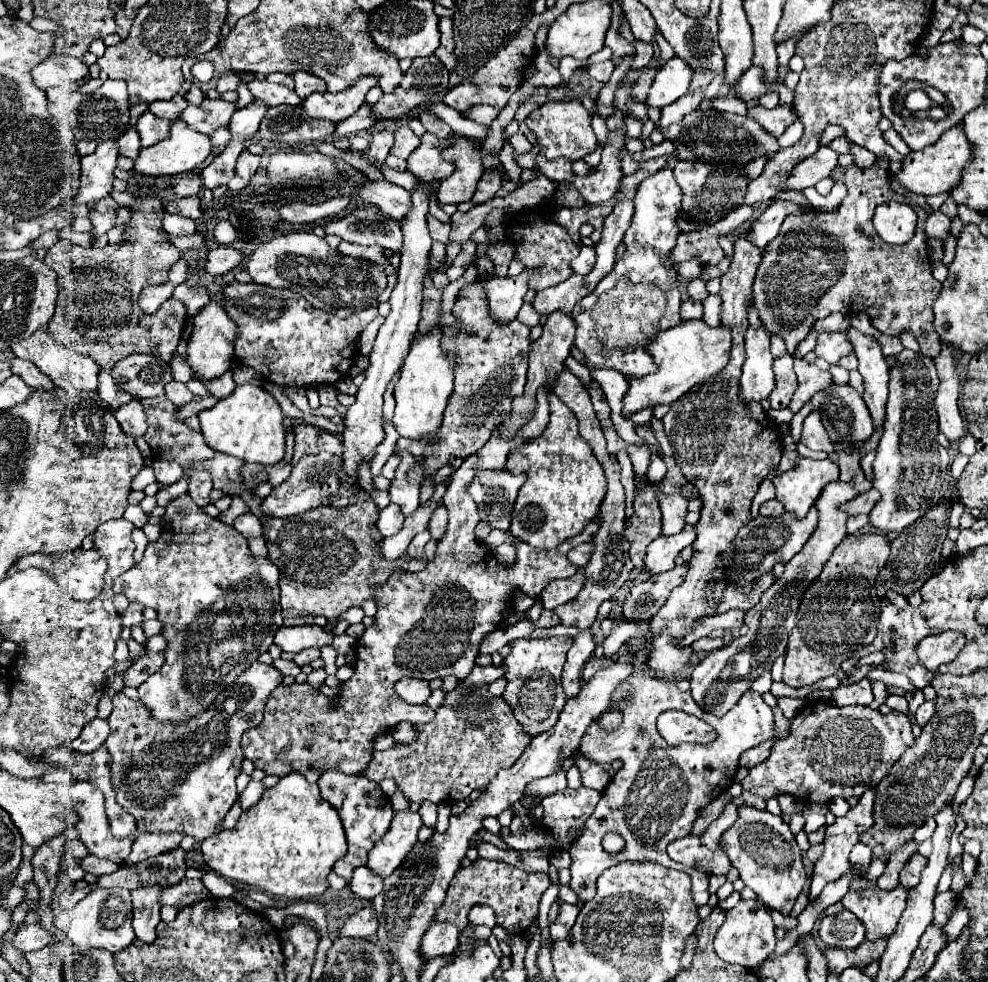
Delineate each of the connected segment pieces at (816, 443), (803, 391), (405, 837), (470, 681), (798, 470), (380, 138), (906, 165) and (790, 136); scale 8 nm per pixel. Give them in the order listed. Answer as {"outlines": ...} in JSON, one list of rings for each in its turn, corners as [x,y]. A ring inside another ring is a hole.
{"outlines":[[[[810,412],[804,420],[804,430],[802,430],[802,444],[808,446],[810,450],[824,450],[828,454],[834,454],[834,446],[822,426],[821,416],[818,412]]],[[[802,358],[794,360],[794,370],[798,376],[798,388],[794,392],[794,400],[792,400],[792,410],[794,414],[810,400],[810,396],[814,392],[820,392],[822,388],[828,388],[832,384],[832,376],[824,370],[818,370],[816,364],[808,364]]],[[[394,812],[390,830],[378,844],[368,852],[368,868],[376,876],[390,876],[406,858],[410,848],[418,842],[418,828],[422,826],[422,818],[418,812]]],[[[502,664],[500,666],[486,666],[486,668],[482,668],[482,666],[474,666],[472,668],[472,672],[470,672],[470,676],[466,678],[466,680],[462,680],[460,684],[462,686],[482,686],[482,684],[492,684],[494,680],[498,680],[498,678],[502,678],[506,672],[504,672],[504,668],[502,668]]],[[[800,458],[798,464],[774,478],[776,498],[784,504],[786,512],[804,518],[808,508],[814,506],[822,488],[838,480],[838,466],[832,460],[810,460]]],[[[392,130],[376,132],[376,134],[372,136],[372,140],[374,140],[374,142],[370,144],[368,154],[370,154],[372,158],[376,158],[376,160],[384,160],[384,158],[388,156],[392,144],[394,144],[394,132],[392,132]]],[[[954,126],[950,128],[948,132],[944,132],[936,144],[932,144],[930,148],[924,148],[922,152],[910,152],[908,156],[904,156],[902,160],[902,172],[898,172],[898,176],[890,176],[894,178],[900,186],[904,186],[908,192],[914,192],[914,194],[924,194],[924,196],[936,196],[936,194],[942,194],[942,192],[950,192],[958,182],[960,182],[960,172],[962,168],[972,160],[972,146],[962,130],[962,126]]],[[[796,120],[792,126],[788,126],[786,128],[786,132],[778,138],[778,142],[780,142],[780,148],[784,148],[784,146],[794,146],[802,137],[804,131],[803,124]]]]}

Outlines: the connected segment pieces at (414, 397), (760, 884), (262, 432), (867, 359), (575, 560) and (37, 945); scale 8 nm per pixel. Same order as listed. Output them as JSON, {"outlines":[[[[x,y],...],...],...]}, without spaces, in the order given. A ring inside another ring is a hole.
{"outlines":[[[[432,328],[430,334],[420,336],[412,342],[412,348],[404,360],[402,376],[394,388],[396,398],[396,410],[394,410],[394,426],[402,438],[412,440],[428,440],[428,436],[434,436],[438,428],[442,426],[442,416],[446,408],[446,400],[452,394],[452,372],[454,372],[454,354],[444,354],[440,348],[442,330]]],[[[750,808],[740,814],[738,822],[732,828],[724,832],[720,846],[728,854],[732,866],[740,872],[744,884],[758,894],[758,900],[762,904],[782,912],[784,916],[792,912],[792,906],[804,888],[806,872],[794,834],[780,816],[774,816],[768,810]]],[[[252,384],[236,386],[236,390],[228,398],[218,400],[210,410],[202,410],[198,414],[202,436],[214,452],[230,454],[244,462],[258,462],[264,466],[278,464],[284,458],[286,430],[282,418],[282,408],[274,400],[274,396]]],[[[856,328],[846,330],[846,338],[854,346],[854,354],[858,358],[858,372],[864,378],[864,402],[872,414],[874,428],[880,428],[884,422],[884,408],[888,400],[888,366],[884,362],[880,344],[860,334]]],[[[584,542],[580,546],[574,546],[570,552],[568,552],[568,560],[576,566],[586,566],[590,556],[594,552],[594,544],[592,542]]],[[[30,924],[30,926],[22,926],[16,934],[14,934],[14,940],[12,940],[12,946],[20,952],[32,952],[32,950],[40,950],[44,948],[46,944],[54,942],[54,938],[44,932],[38,924]]]]}

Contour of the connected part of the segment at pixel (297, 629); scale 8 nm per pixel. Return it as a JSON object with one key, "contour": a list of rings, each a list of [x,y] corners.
{"contour":[[[290,626],[290,628],[280,628],[276,632],[274,642],[284,650],[284,652],[300,652],[306,648],[322,648],[322,646],[330,646],[334,640],[332,632],[324,632],[322,626]]]}

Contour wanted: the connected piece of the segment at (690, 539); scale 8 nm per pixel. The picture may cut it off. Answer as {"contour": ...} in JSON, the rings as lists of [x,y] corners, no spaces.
{"contour":[[[690,526],[674,536],[656,538],[654,542],[650,542],[648,552],[644,556],[644,572],[648,572],[650,576],[656,576],[672,570],[676,554],[682,552],[686,546],[694,544],[694,540],[696,540],[696,532]]]}

